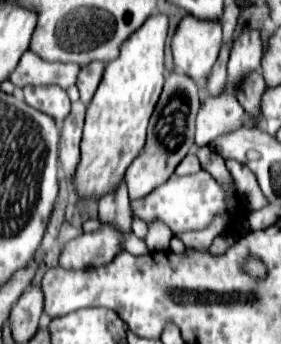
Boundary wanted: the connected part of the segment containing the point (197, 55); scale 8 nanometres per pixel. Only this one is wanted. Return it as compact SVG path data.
M184 16L172 36L172 54L178 70L184 70L198 86L204 86L222 44L222 20Z

